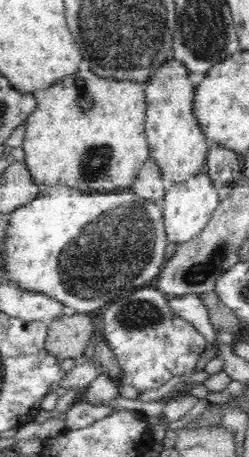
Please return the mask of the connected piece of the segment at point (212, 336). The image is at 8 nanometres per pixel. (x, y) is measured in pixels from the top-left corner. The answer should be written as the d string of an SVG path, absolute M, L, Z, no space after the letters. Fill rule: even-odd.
M198 293L168 297L169 310L201 333L209 343L217 339L217 331L213 328L211 318L206 311Z

